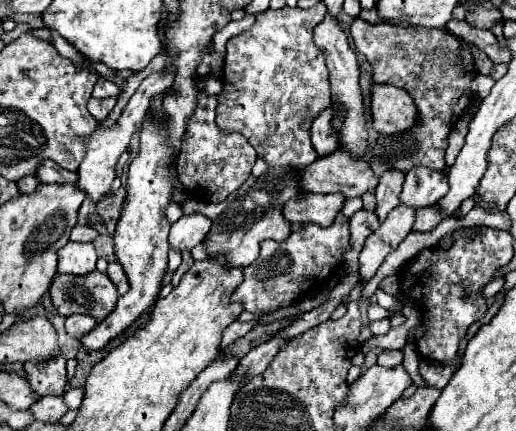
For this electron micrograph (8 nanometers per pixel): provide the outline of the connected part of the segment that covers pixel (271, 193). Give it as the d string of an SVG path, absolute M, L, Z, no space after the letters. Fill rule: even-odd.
M276 166L268 168L266 174L260 178L250 176L244 186L240 186L236 192L232 192L224 202L220 204L204 204L200 200L188 200L184 202L184 212L204 212L208 218L212 218L212 230L204 240L204 246L208 250L208 258L226 256L228 266L248 266L252 264L260 254L260 242L264 240L276 240L284 242L292 234L292 224L284 220L284 204L300 194L304 194L302 188L302 168L296 166Z

